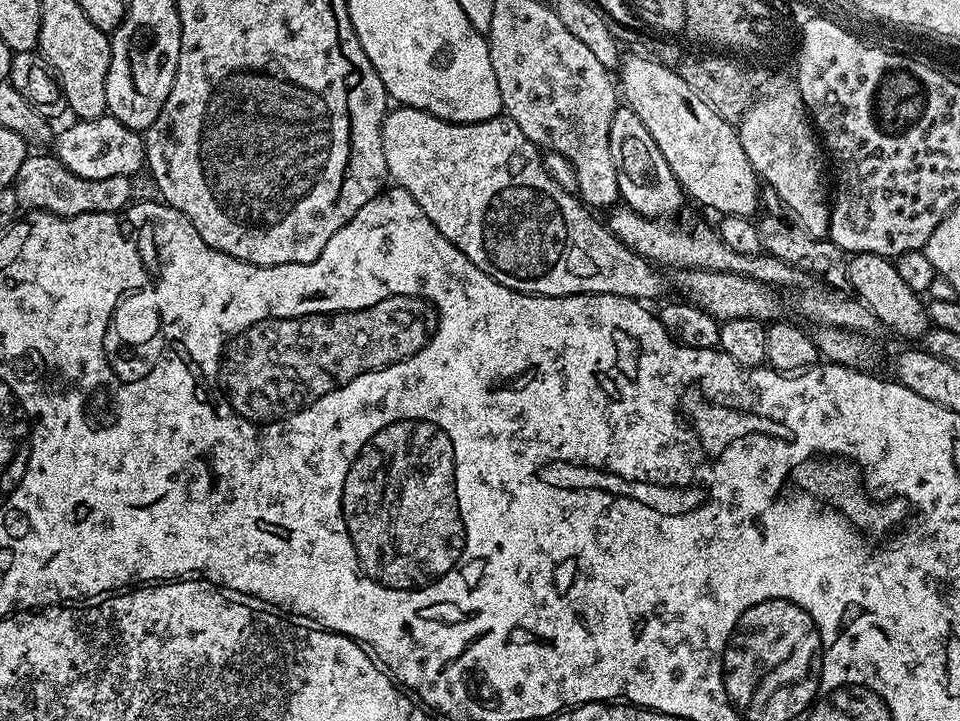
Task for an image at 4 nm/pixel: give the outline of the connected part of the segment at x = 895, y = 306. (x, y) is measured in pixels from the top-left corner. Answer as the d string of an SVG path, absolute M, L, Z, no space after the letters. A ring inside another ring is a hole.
M855 253L847 261L848 288L879 319L885 329L893 328L896 332L905 332L908 336L923 337L930 327L930 321L921 297L898 275L895 263L889 257L878 254ZM921 300L921 304L920 304Z

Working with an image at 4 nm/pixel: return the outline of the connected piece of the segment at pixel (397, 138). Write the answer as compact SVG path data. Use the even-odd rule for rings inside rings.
M396 106L384 117L382 146L386 150L386 166L388 167L389 177L399 187L405 188L414 198L414 202L418 202L418 206L422 206L422 210L426 210L426 218L430 218L430 222L434 222L434 226L438 226L440 233L455 248L462 250L462 254L466 254L466 258L470 258L470 262L474 262L474 266L478 266L478 270L482 270L486 274L490 274L490 278L502 282L502 286L512 288L515 292L527 292L534 296L587 296L591 294L594 296L625 296L631 300L639 300L641 302L649 302L648 300L656 299L656 301L659 301L661 299L659 296L664 292L664 280L655 272L657 269L649 261L645 260L644 257L629 250L610 231L607 223L600 221L599 224L592 217L595 215L589 211L579 195L573 194L571 191L568 193L548 173L548 168L544 165L543 158L540 157L543 156L541 149L537 148L534 142L530 142L530 138L526 138L526 134L522 134L518 122L514 122L506 114L495 116L486 122L450 124L442 118L432 116L430 113L423 112L417 108Z

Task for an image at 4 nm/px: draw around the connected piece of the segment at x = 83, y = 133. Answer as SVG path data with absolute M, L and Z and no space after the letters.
M107 114L93 120L76 120L69 128L64 128L61 132L59 129L54 140L55 148L54 156L59 167L87 180L119 176L131 178L146 164L143 135Z

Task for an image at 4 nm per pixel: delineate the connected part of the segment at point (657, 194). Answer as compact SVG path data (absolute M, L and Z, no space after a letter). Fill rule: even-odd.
M627 106L617 107L614 118L610 122L610 155L614 158L614 170L618 170L620 200L627 207L643 216L672 218L672 215L683 206L684 200L686 201L684 187L670 170L670 162L666 162L666 158L662 158L662 150L658 150L654 138L650 138L650 130L646 130L646 126L642 126L638 114L634 114Z

